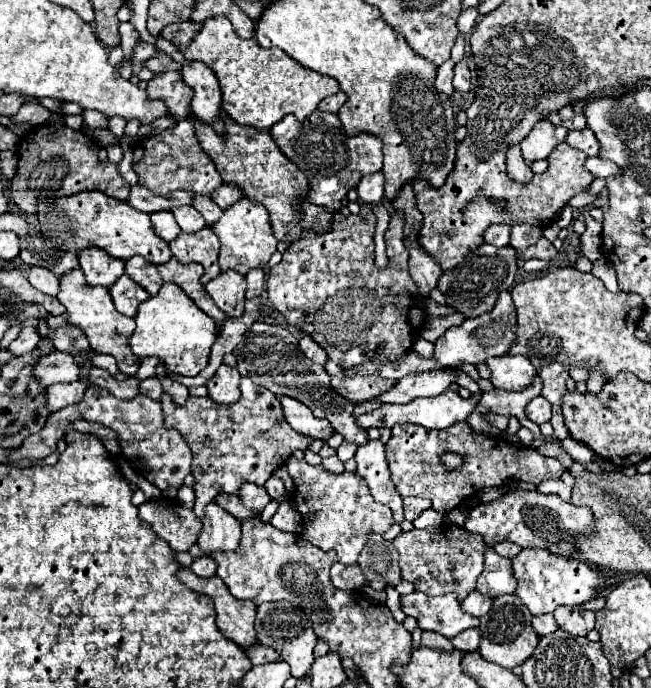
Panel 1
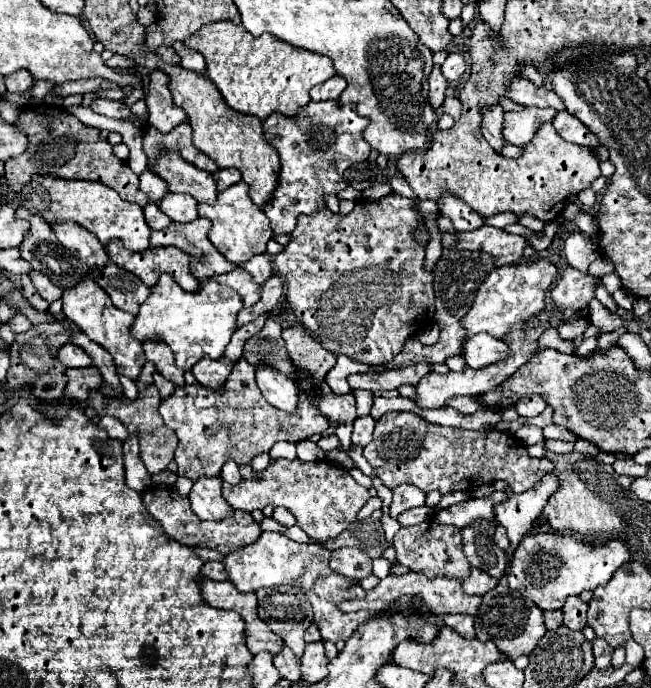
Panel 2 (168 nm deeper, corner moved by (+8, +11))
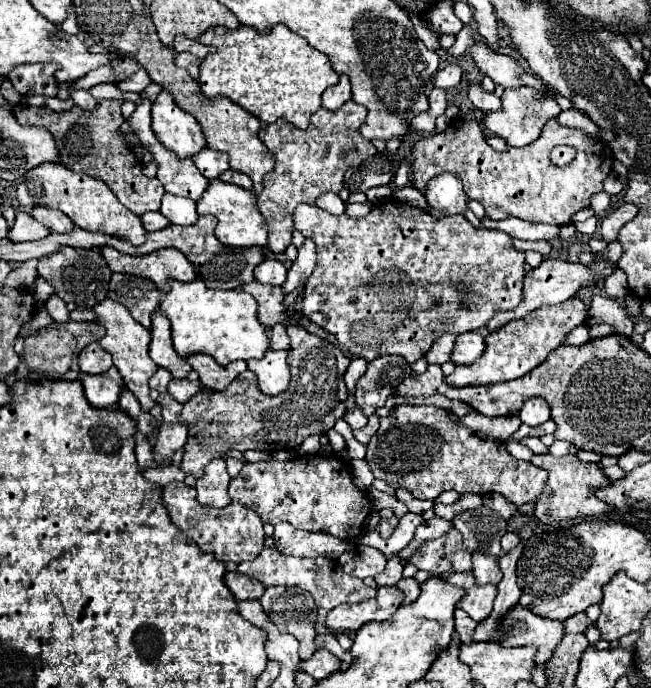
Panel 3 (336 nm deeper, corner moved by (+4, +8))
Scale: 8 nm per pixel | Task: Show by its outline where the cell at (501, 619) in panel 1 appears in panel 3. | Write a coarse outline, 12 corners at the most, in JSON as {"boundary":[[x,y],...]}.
{"boundary":[[516,605],[502,619],[504,647],[536,645],[538,665],[554,655],[564,623]]}

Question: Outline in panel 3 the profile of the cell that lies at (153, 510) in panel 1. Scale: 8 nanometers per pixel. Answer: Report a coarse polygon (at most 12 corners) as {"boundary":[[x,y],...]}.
{"boundary":[[164,487],[178,529],[218,561],[252,561],[262,519],[238,501],[216,509],[194,487]]}

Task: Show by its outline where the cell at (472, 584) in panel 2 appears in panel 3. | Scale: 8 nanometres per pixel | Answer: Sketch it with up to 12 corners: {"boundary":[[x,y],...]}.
{"boundary":[[474,551],[474,577],[478,583],[500,583],[498,559]]}

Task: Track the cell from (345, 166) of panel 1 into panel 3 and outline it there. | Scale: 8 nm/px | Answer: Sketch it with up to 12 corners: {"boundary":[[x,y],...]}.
{"boundary":[[320,107],[306,131],[282,119],[258,139],[276,161],[256,207],[268,249],[292,243],[296,205],[338,193],[376,153],[366,107]]}

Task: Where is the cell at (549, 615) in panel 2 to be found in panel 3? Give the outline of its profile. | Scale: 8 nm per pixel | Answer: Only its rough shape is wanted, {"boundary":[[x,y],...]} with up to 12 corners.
{"boundary":[[586,613],[566,619],[566,633],[586,633],[594,625]]}

